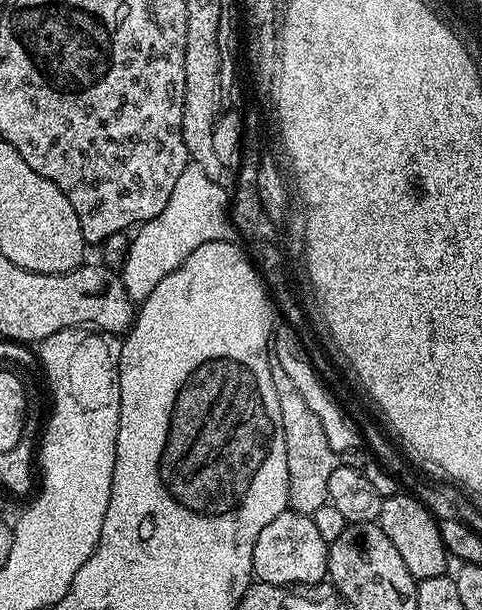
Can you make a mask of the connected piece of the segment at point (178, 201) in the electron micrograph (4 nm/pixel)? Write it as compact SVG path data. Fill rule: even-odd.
M188 162L174 184L170 201L166 201L166 209L162 209L158 217L139 224L131 236L129 251L122 266L122 278L124 291L133 304L139 305L148 299L154 285L158 285L162 277L174 273L174 269L178 269L178 265L182 265L182 261L186 261L186 257L198 249L198 245L206 245L210 241L237 242L236 227L229 215L229 202L229 192L214 185L214 181L206 177L206 169Z

